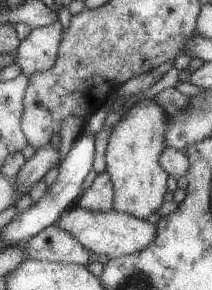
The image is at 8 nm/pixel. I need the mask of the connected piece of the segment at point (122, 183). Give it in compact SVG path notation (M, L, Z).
M154 98L144 99L124 113L112 127L105 153L106 172L114 185L113 210L146 219L165 201L169 174L161 167L159 155L165 149L165 109Z

